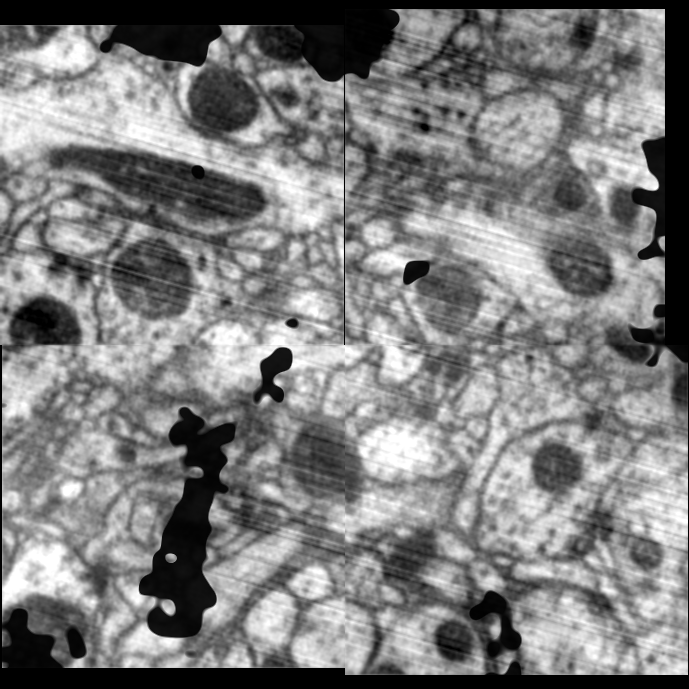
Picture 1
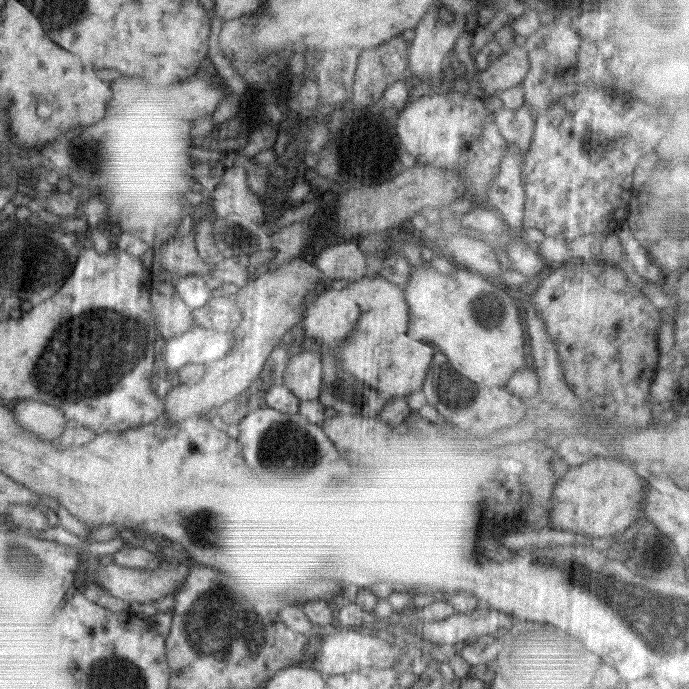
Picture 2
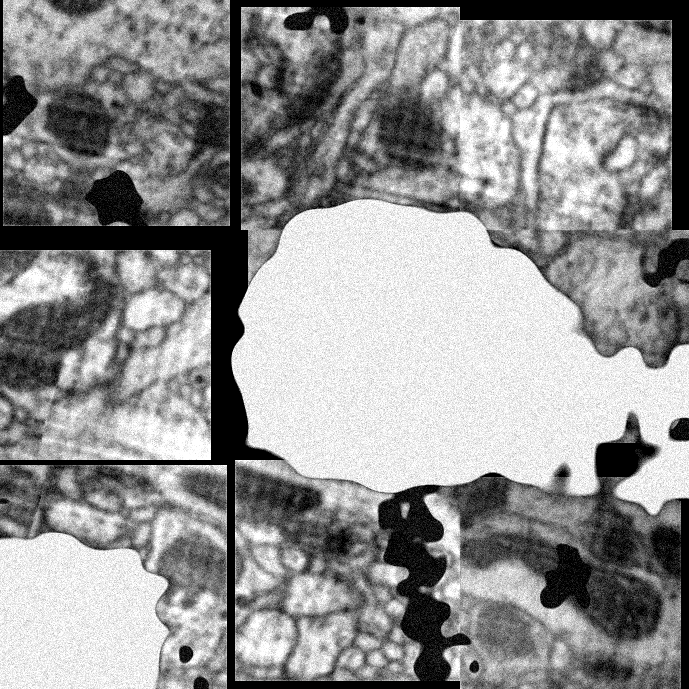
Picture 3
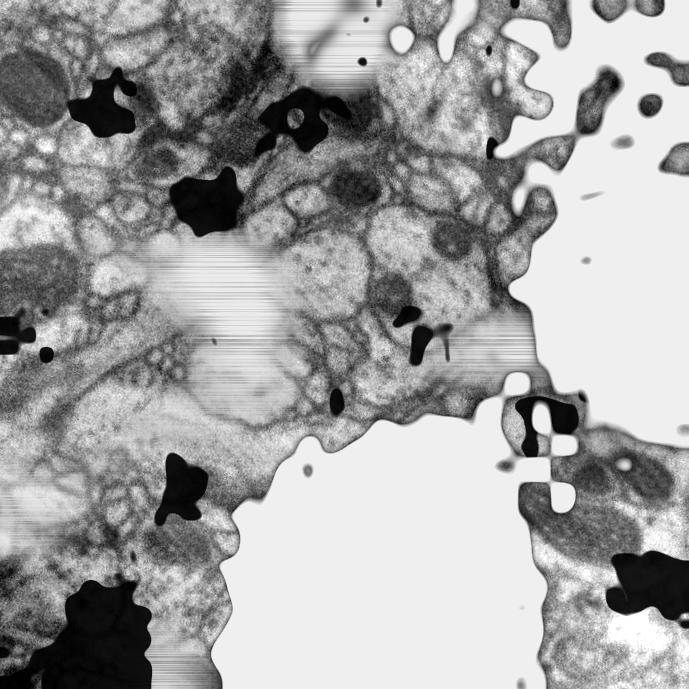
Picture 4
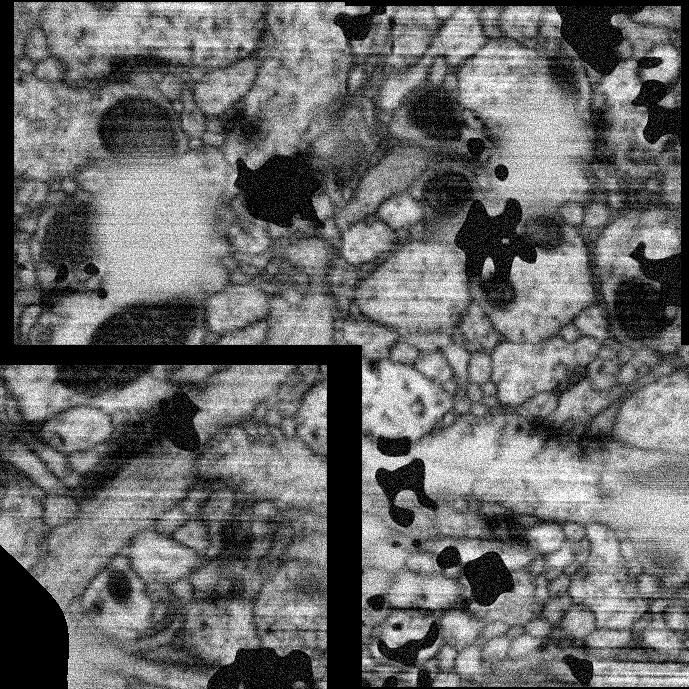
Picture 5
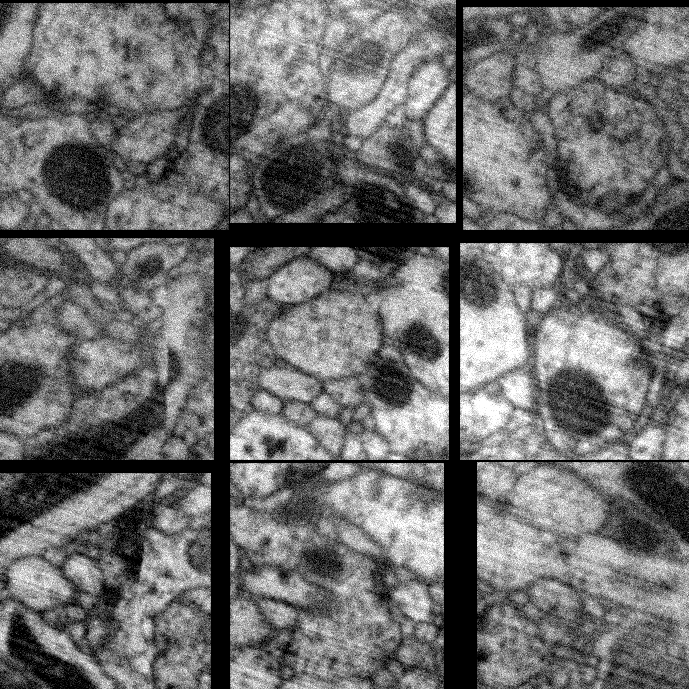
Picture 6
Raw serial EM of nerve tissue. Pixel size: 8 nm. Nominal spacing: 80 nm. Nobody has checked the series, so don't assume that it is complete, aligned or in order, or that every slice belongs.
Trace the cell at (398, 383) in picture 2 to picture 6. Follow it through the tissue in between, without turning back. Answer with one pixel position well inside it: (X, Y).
(335, 336)

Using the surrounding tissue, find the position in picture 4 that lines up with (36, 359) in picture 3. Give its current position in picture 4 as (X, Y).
(25, 299)

